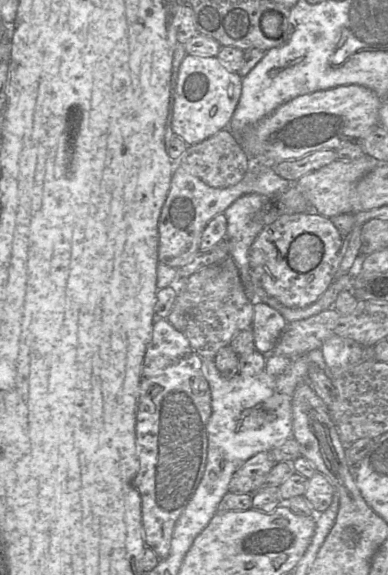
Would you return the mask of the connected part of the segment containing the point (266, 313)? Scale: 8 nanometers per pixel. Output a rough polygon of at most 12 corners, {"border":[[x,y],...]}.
{"border":[[255,301],[255,349],[272,353],[287,324],[277,310]]}

